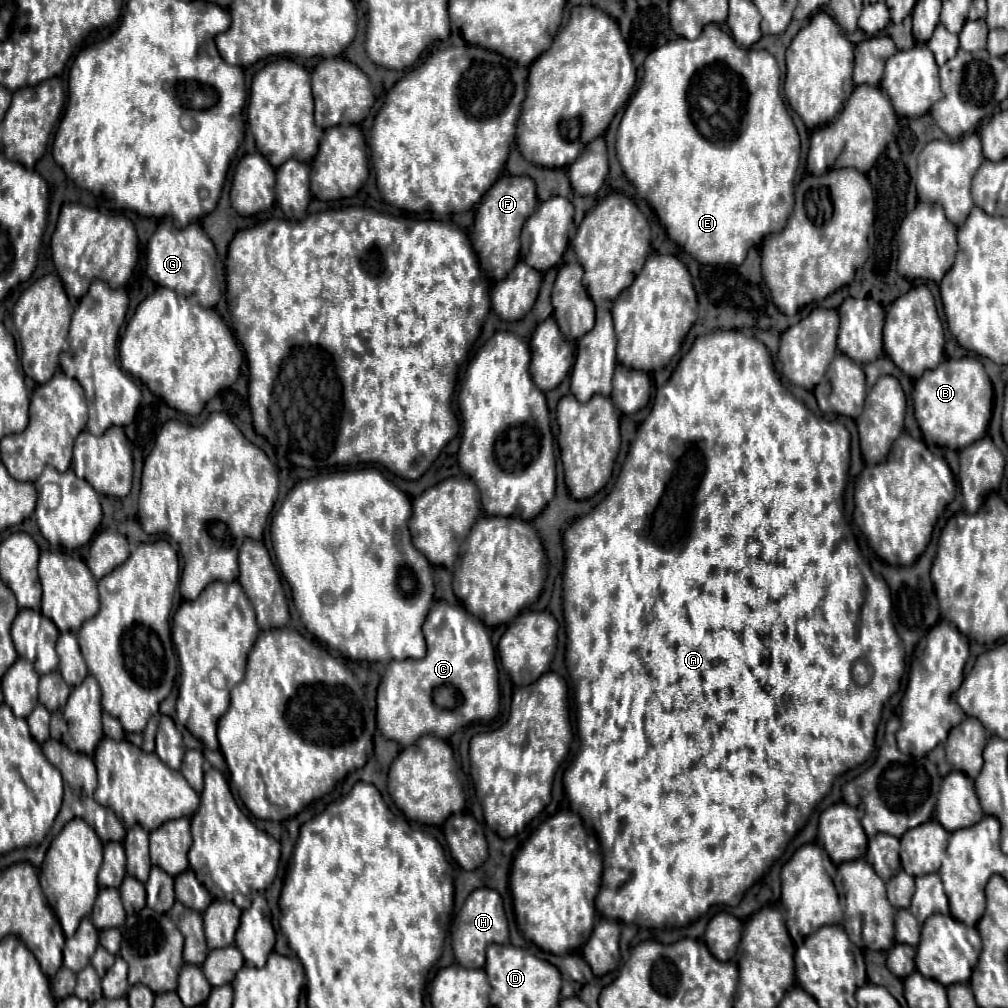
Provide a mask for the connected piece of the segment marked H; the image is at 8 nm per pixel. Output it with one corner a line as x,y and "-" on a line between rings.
476,889
470,893
452,925
452,949
456,961
462,967
484,967
488,943
508,943
508,921
502,907
502,899
494,889

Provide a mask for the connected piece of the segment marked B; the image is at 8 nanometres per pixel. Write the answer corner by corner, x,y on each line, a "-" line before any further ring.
962,357
962,359
946,359
938,369
926,371
914,387
914,415
924,435
924,441
932,441
940,447
964,449
970,443
982,439
986,435
990,417
992,417
992,383
976,357

